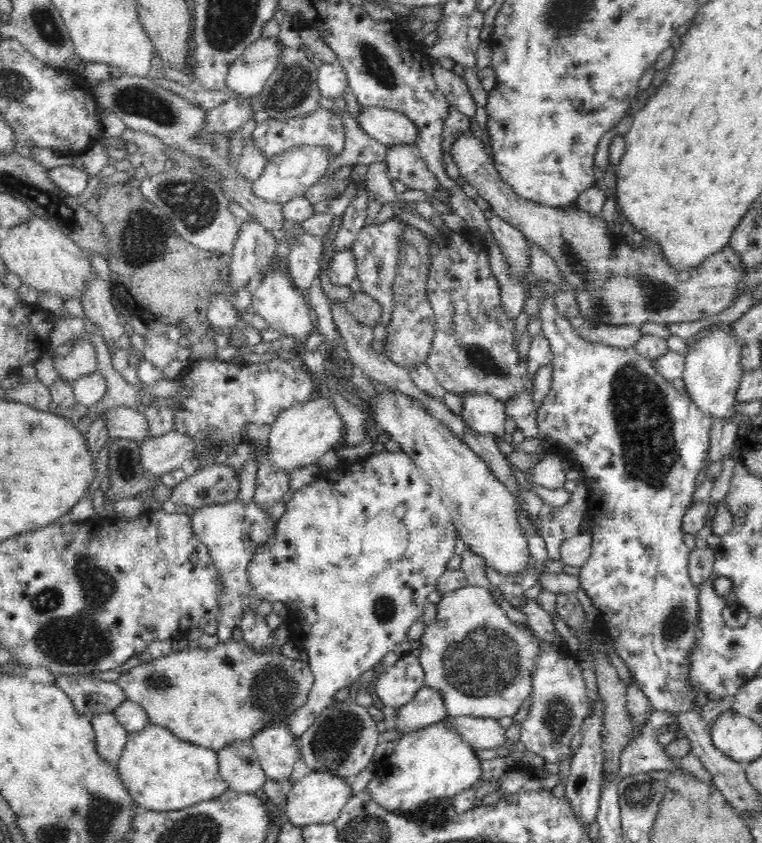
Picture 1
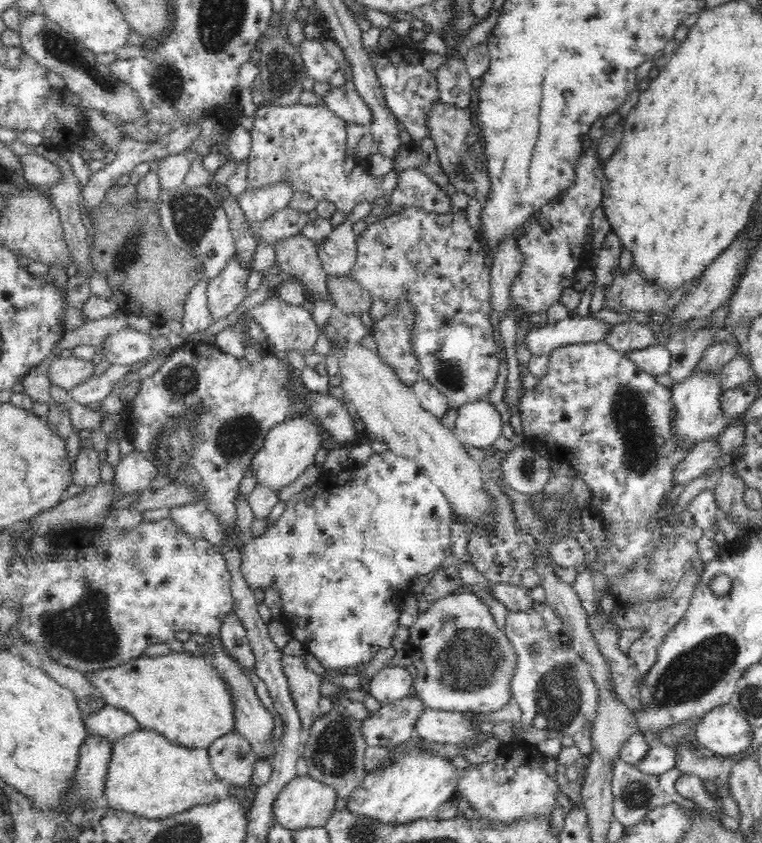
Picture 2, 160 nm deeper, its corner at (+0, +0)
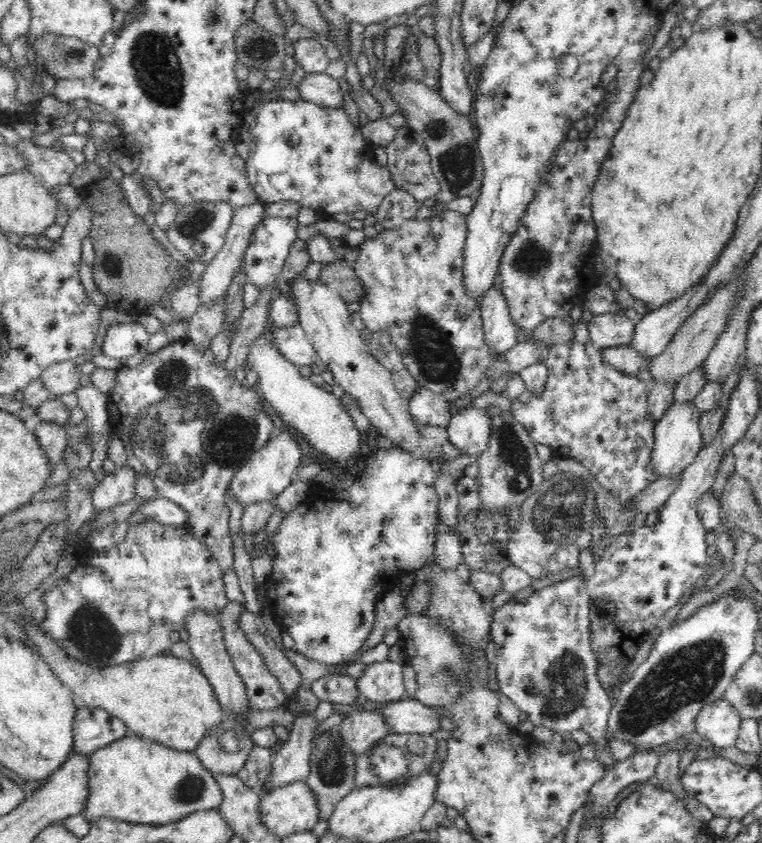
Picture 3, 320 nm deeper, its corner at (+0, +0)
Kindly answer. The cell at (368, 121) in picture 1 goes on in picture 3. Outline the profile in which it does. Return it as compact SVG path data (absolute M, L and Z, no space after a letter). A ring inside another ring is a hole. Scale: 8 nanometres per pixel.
M325 72L306 73L296 86L300 98L322 106L342 106L342 90L338 81Z

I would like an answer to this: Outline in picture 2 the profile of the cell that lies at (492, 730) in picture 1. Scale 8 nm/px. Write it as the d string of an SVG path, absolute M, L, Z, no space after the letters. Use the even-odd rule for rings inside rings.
M428 708L416 716L414 731L432 742L461 745L478 734L474 723L460 712Z

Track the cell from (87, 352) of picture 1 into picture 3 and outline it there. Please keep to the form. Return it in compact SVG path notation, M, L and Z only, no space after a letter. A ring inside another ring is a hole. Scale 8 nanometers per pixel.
M74 362L58 363L47 368L39 376L39 379L53 397L60 394L70 394L80 387L79 368Z

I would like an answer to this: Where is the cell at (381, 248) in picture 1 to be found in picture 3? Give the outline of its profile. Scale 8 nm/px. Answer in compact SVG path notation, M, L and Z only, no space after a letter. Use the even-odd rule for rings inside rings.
M454 210L432 214L420 222L408 219L399 227L379 229L376 238L364 241L360 245L358 262L354 264L357 278L365 289L365 296L359 303L364 328L372 334L387 332L403 358L404 367L421 388L443 394L450 402L476 388L482 374L498 357L484 339L480 302L467 294L463 279L466 236L466 216Z

